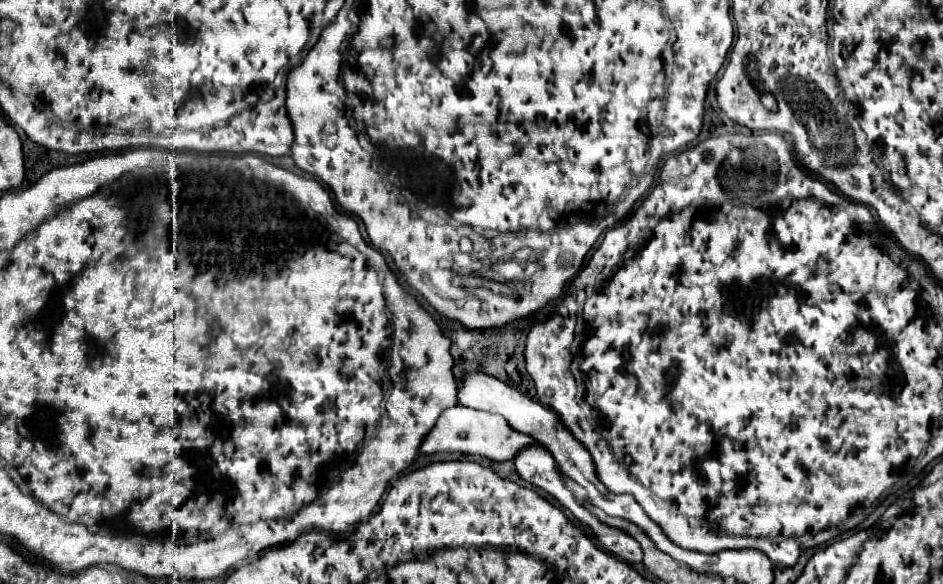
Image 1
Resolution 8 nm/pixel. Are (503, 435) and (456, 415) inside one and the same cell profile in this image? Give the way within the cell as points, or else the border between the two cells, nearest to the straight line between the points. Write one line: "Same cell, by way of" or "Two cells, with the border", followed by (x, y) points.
Same cell, by way of (479, 428)

